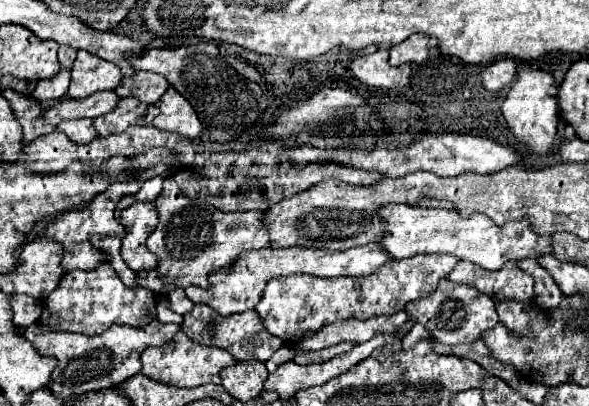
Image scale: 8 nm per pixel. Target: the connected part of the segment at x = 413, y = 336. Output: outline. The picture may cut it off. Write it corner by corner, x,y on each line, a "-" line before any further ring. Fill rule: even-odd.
415,323
415,327
413,327
413,329
409,331
409,335
403,339
403,347
409,349
409,347
413,347
417,341
421,341
421,339
429,339
429,331
427,331
423,325

